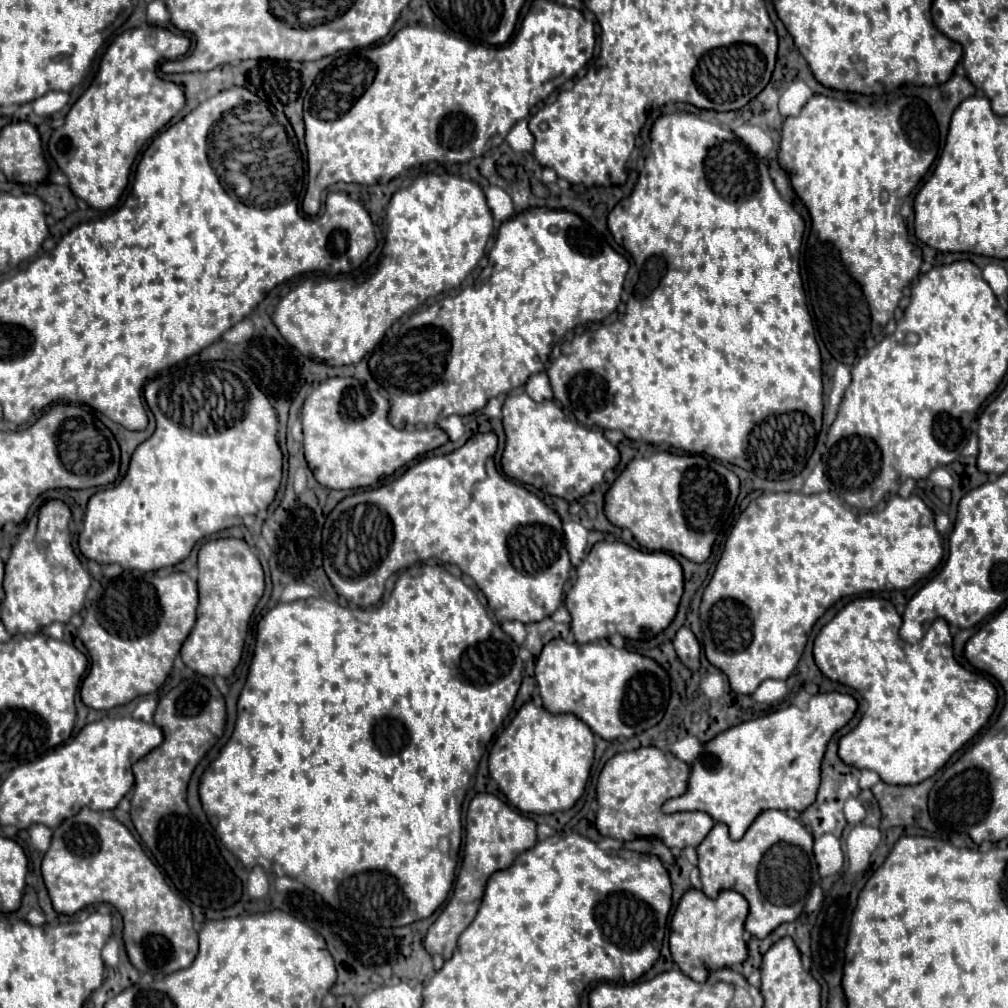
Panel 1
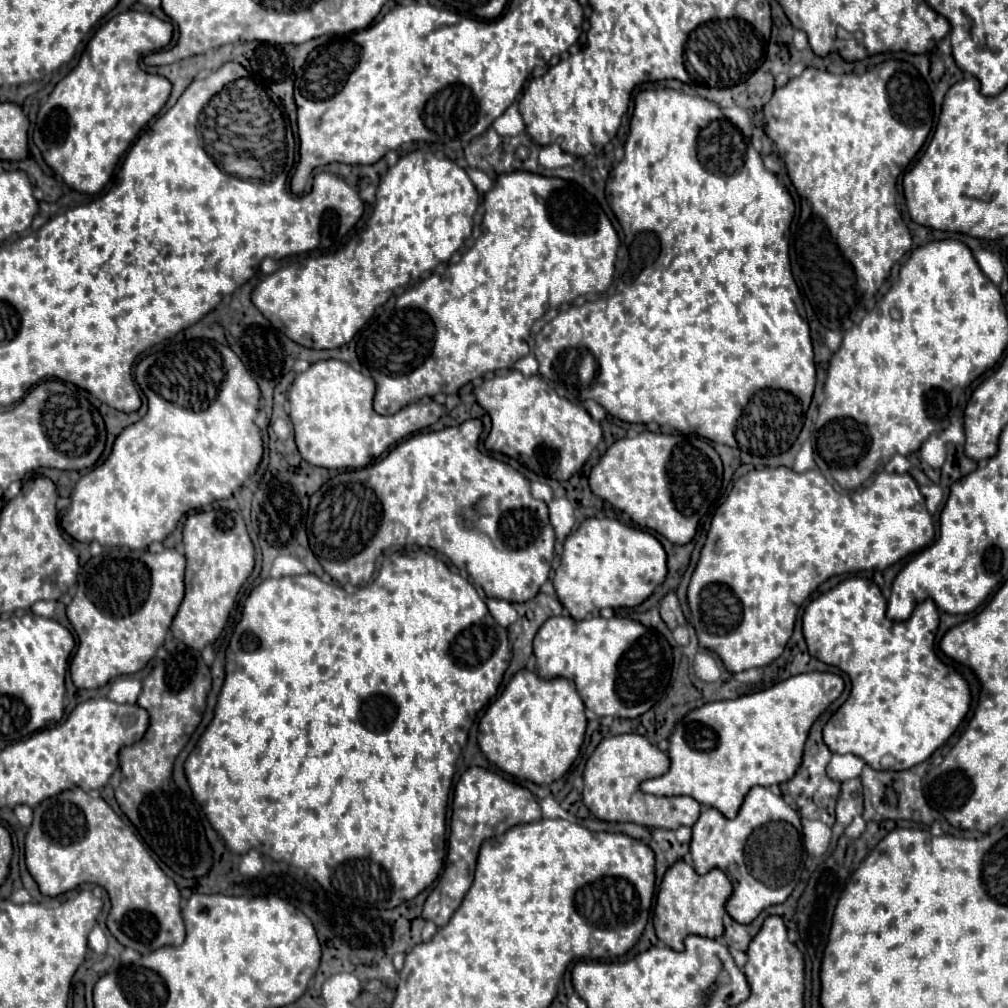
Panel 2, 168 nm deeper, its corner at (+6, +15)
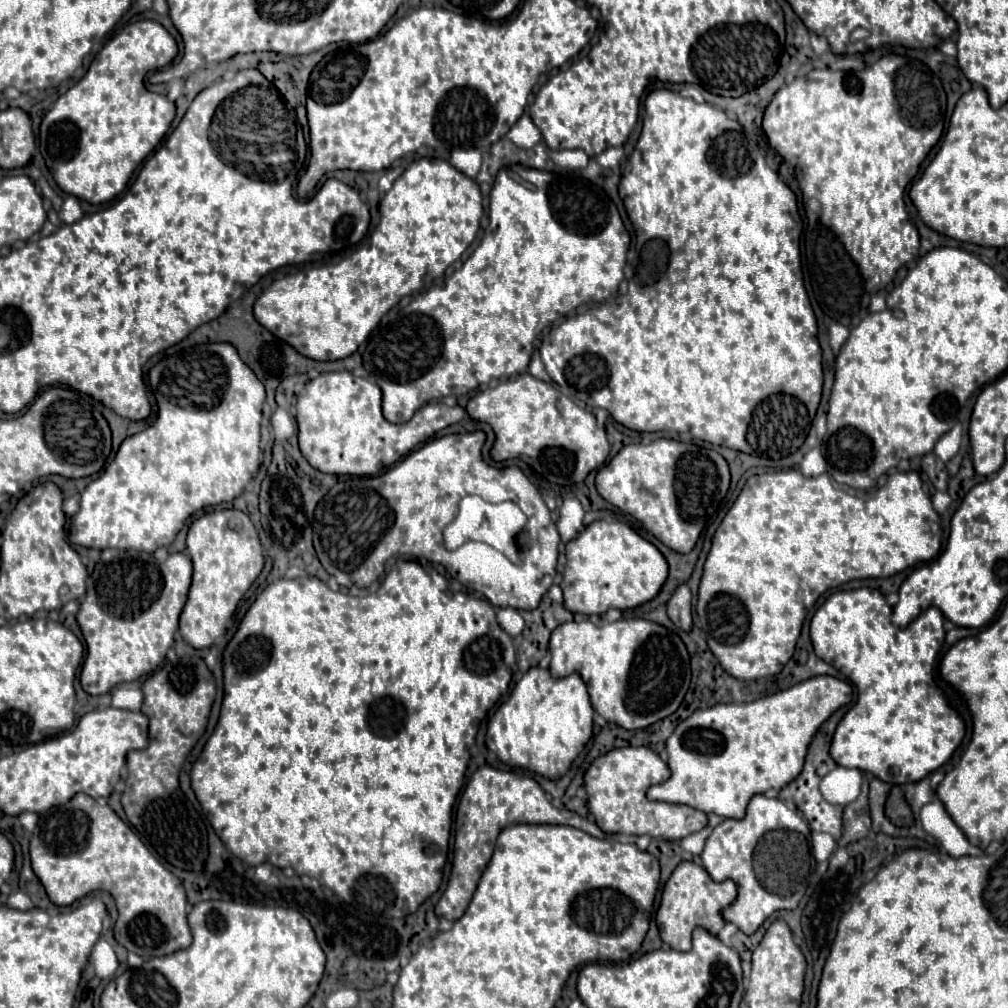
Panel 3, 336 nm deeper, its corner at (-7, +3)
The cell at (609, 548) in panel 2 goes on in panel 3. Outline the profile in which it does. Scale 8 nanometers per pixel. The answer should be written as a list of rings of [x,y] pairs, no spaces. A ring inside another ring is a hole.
[[[594,521],[576,539],[572,539],[566,545],[566,567],[564,567],[564,579],[560,587],[564,591],[564,607],[568,607],[572,613],[582,613],[590,617],[590,615],[602,615],[608,609],[626,611],[644,605],[662,591],[666,579],[668,579],[668,563],[652,543],[642,539],[626,523]]]

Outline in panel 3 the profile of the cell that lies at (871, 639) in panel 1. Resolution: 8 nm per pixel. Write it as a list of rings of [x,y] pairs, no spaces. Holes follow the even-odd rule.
[[[862,587],[854,591],[838,591],[830,595],[826,603],[814,613],[810,621],[810,637],[816,655],[826,663],[832,661],[832,665],[858,687],[856,705],[836,727],[830,747],[832,759],[848,769],[864,769],[886,783],[904,785],[910,781],[920,781],[928,773],[942,767],[962,743],[966,723],[950,705],[946,693],[936,685],[934,679],[936,659],[946,635],[942,611],[930,607],[906,629],[894,627],[890,613],[892,607],[888,607],[884,595],[876,589]]]

